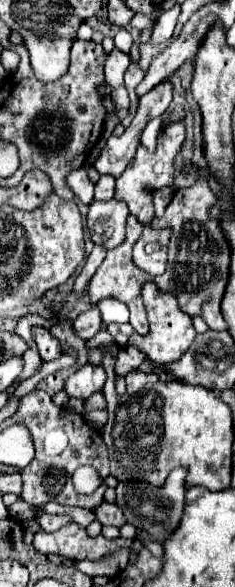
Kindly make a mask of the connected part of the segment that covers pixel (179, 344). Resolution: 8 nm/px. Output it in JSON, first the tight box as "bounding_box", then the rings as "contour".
{"bounding_box":[142,283,196,363],"contour":[[[146,283],[146,287],[142,289],[142,297],[144,305],[148,307],[148,321],[150,321],[150,333],[142,339],[146,343],[146,355],[154,363],[172,363],[196,339],[192,317],[178,307],[178,297],[174,293],[158,289],[156,283]]]}

